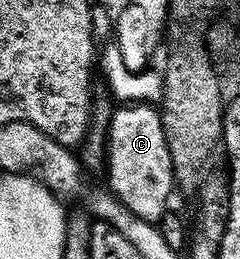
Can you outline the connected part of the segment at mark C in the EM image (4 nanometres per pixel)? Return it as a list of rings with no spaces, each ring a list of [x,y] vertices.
[[[126,102],[115,107],[110,116],[109,137],[106,142],[106,165],[105,173],[110,174],[109,191],[114,197],[136,218],[144,218],[149,224],[157,224],[168,211],[166,199],[170,196],[170,191],[175,191],[176,181],[174,179],[174,167],[172,158],[168,150],[168,142],[164,134],[161,111],[150,102]]]

